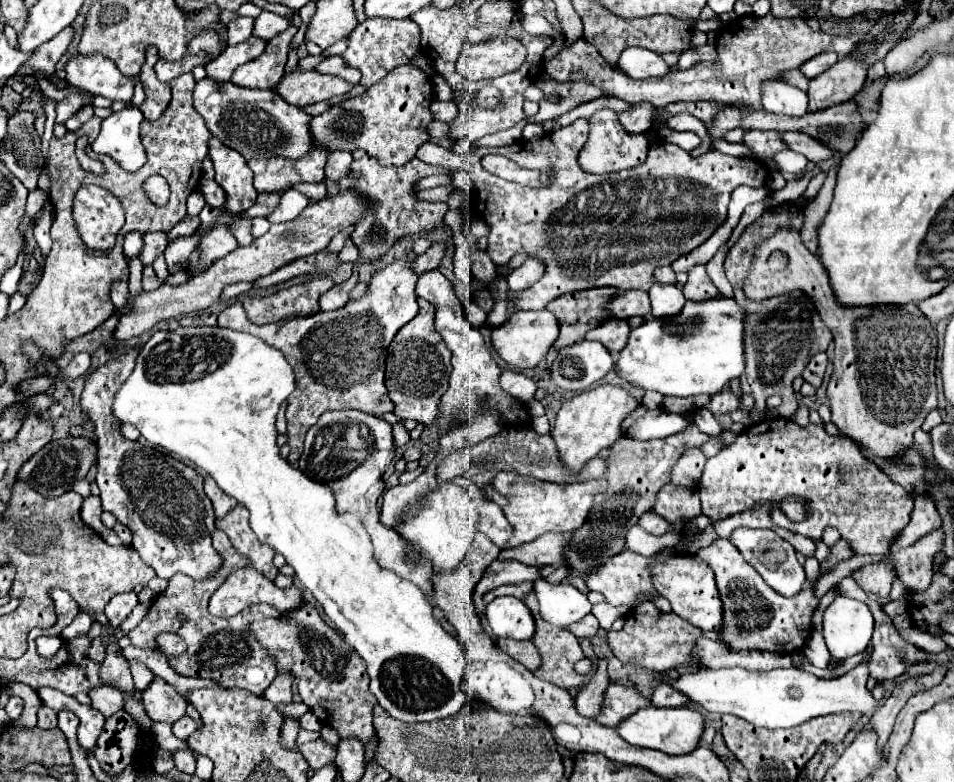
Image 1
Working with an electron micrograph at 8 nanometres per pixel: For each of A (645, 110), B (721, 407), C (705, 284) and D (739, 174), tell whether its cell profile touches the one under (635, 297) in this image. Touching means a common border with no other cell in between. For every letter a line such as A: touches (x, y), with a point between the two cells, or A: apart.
A: apart
B: apart
C: apart
D: touches (632, 288)

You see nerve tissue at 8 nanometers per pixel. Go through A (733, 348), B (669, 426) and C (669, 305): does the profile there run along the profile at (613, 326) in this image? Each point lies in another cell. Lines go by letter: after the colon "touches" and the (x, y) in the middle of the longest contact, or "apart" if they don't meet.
A: touches (625, 344)
B: apart
C: apart

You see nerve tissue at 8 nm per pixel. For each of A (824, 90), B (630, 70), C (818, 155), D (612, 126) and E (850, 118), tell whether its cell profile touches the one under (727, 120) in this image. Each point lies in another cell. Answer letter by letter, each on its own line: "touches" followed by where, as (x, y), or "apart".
A: apart
B: apart
C: apart
D: apart
E: touches (739, 115)

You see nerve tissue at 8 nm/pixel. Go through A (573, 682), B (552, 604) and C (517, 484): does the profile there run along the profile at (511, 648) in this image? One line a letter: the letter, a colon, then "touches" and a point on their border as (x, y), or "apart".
A: touches (537, 650)
B: apart
C: apart

